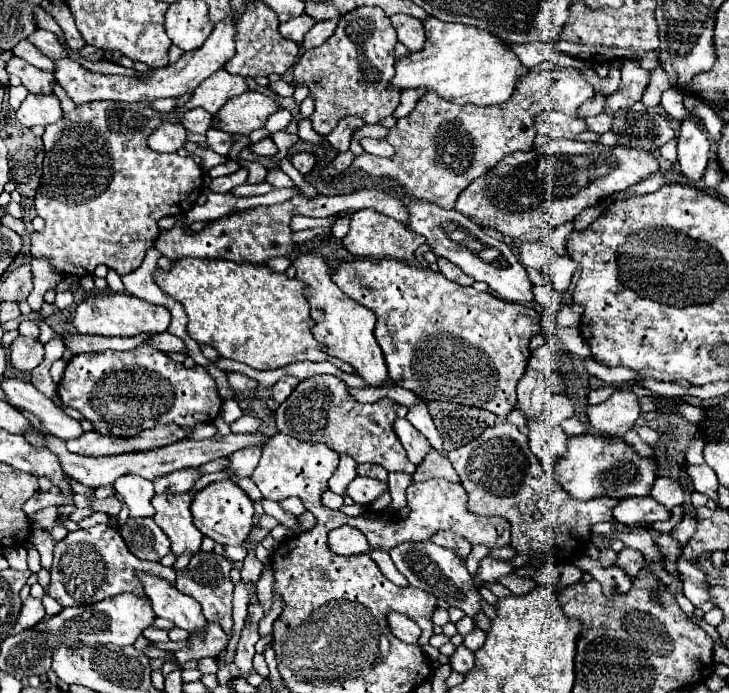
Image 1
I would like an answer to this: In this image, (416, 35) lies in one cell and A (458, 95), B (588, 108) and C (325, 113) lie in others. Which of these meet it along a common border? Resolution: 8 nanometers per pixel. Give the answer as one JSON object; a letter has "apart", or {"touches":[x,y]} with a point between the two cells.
{"A":{"touches":[424,39]},"B":"apart","C":{"touches":[394,28]}}

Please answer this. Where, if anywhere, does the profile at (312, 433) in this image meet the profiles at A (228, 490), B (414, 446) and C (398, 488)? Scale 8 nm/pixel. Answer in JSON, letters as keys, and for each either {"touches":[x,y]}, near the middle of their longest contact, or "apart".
{"A":"apart","B":{"touches":[401,443]},"C":{"touches":[400,471]}}

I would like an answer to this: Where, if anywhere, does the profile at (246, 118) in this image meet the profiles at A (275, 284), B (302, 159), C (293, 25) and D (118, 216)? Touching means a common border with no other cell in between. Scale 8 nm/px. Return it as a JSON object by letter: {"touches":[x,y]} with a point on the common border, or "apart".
{"A":"apart","B":"apart","C":"apart","D":{"touches":[229,98]}}

